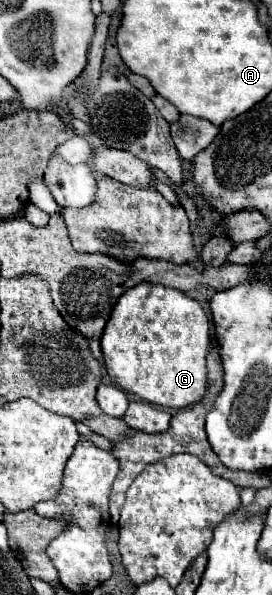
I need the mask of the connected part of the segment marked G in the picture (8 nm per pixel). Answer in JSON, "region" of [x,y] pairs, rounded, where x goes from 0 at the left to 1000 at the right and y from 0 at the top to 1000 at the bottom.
{"region":[[[522,474],[426,508],[368,568],[404,639],[522,672],[603,686],[684,686],[757,662],[772,541],[743,514],[647,484]]]}

